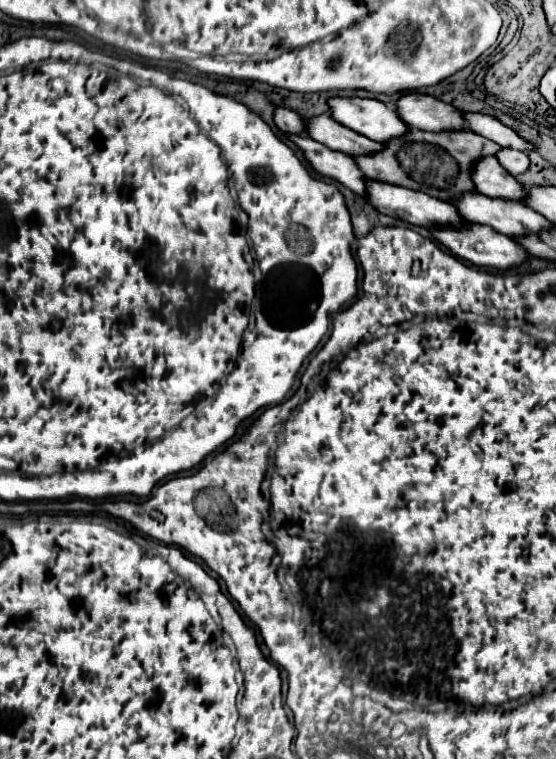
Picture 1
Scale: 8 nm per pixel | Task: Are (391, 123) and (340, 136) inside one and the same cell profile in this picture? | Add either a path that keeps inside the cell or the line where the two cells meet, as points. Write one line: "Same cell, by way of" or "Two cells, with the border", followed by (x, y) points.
Two cells, with the border (331, 115), (343, 126), (349, 127), (352, 131), (357, 131), (368, 139), (379, 141), (384, 145)

